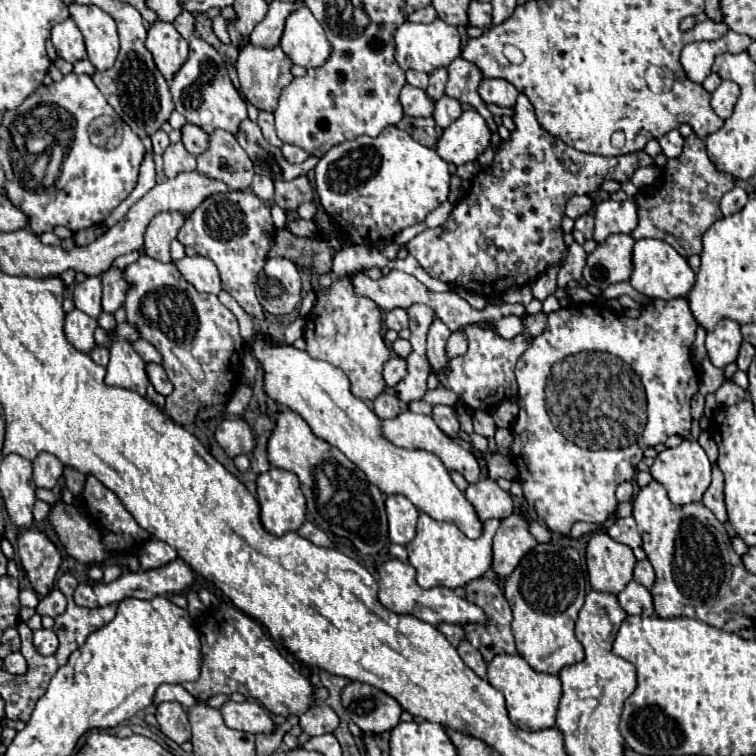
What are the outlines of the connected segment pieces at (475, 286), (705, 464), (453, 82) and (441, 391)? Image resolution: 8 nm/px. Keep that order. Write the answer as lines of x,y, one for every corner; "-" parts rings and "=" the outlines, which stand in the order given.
519,95
515,103
513,121
517,125
511,133
513,139
503,141
493,165
477,173
473,185
479,185
479,195
473,195
471,189
457,201
441,227
425,229
407,243
409,253
425,273
475,293
483,293
485,283
485,297
499,297
515,285
527,285
553,263
565,259
567,247
563,243
561,219
571,195
591,193
599,189
603,179
625,181
637,167
653,165
645,151
601,157
569,147
539,125
535,109
525,95
=
683,441
681,445
673,447
673,449
661,451
655,457
655,463
651,465
649,471
651,471
653,479
665,487
671,503
675,503
675,505
687,505
687,503
701,501
703,493
707,491
707,487
711,483
711,463
697,441
=
457,57
447,67
447,71
449,71
449,81
447,81
447,87
445,87
445,95
457,99
459,103
473,105
485,117
485,121
489,123
489,127
493,131
497,131
497,123
493,121
491,111
487,109
485,101
481,101
481,97
477,93
477,87
479,87
479,83
483,79
481,71
473,63
469,63
469,61
461,59
461,57
=
437,387
433,391
427,391
423,401
427,401
429,405
449,405
449,407
455,407
457,405
457,393
449,393
449,389
445,389
445,387

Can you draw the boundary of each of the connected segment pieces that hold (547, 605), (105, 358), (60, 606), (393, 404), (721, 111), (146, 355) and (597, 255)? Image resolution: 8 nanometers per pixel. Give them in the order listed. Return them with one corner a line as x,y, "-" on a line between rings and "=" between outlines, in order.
539,543
505,579
505,597
513,609
513,635
517,653
537,673
559,675
561,669
585,657
583,645
575,637
577,613
585,601
585,575
579,553
573,547
=
95,345
93,349
91,349
91,359
97,363
97,365
107,365
109,363
109,347
103,347
103,345
=
53,589
49,591
45,597
41,597
39,605
37,605
37,613
39,615
49,615
49,617
57,617
65,611
67,607
67,601
65,601
65,595
59,591
59,589
=
385,389
383,393
379,393
373,399
373,411
381,417
381,419
389,419
395,417
399,413
399,399
395,395
393,389
=
723,81
713,93
711,93
711,107
721,117
727,119
733,113
735,101
739,97
739,87
733,81
=
139,339
135,343
135,349
147,363
157,363
157,365
161,363
161,353
157,353
157,349
153,345
149,345
145,339
=
609,235
605,243
599,243
593,253
587,255
583,279
587,285
605,289
613,283
627,281
631,277
631,251
635,239
631,235

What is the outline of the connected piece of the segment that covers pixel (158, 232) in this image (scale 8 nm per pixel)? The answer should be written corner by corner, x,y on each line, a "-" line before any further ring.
167,211
153,217
145,231
145,245
143,245
145,255
157,261
169,263
171,261
169,245
177,237
185,219
187,219
187,213
181,213
181,211

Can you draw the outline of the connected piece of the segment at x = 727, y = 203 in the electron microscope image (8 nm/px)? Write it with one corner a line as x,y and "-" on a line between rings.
735,187
735,189
731,189
729,193
723,195
723,199
721,199
721,211
723,211
723,215
737,213
745,203
747,203
747,191
741,189
741,187

